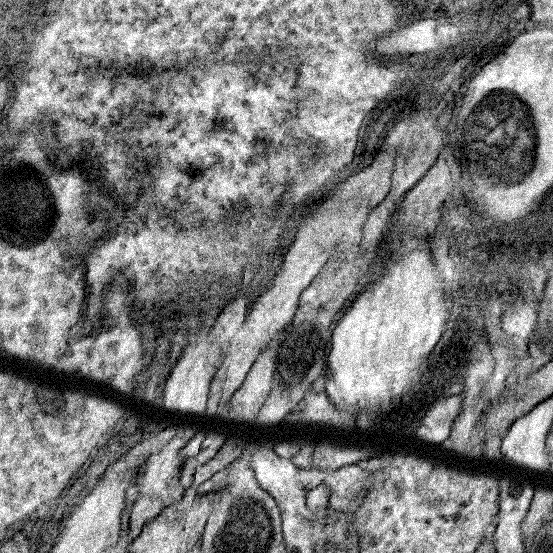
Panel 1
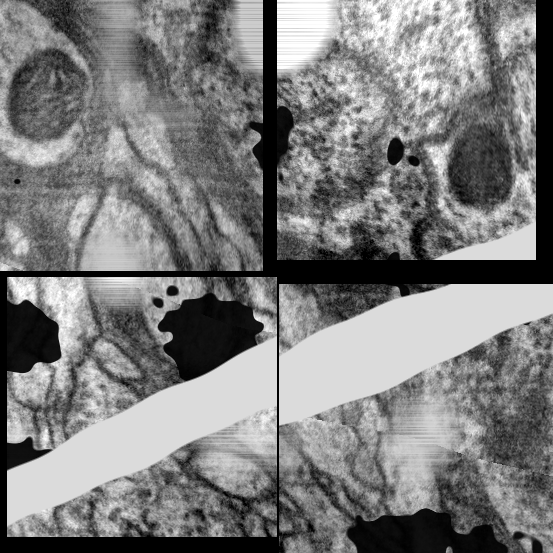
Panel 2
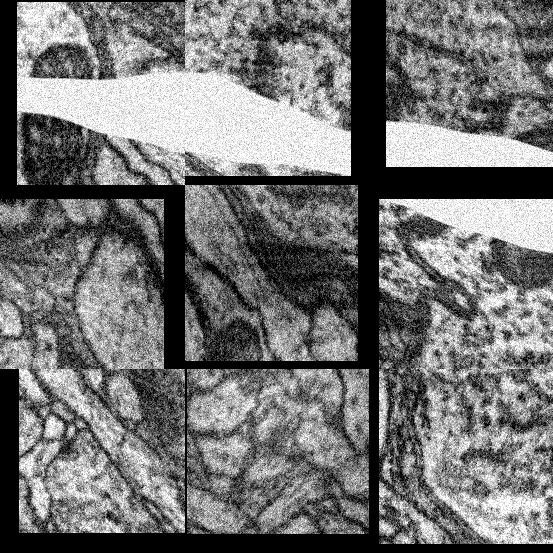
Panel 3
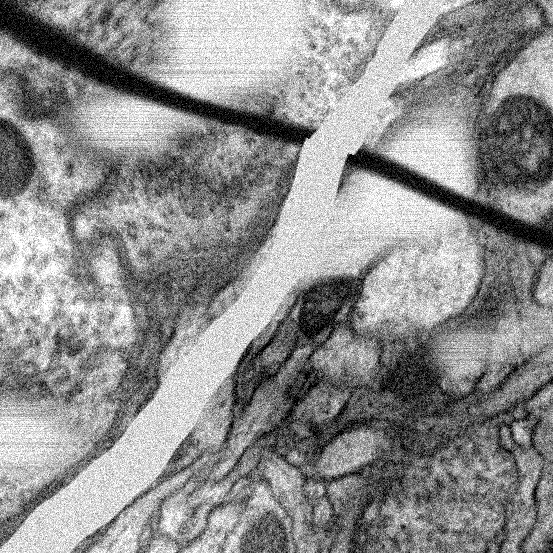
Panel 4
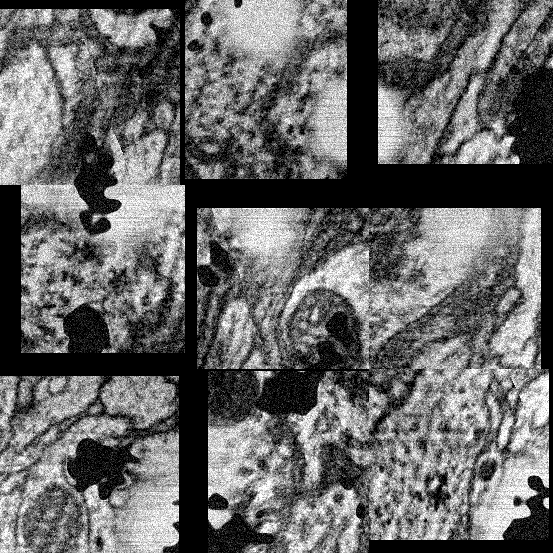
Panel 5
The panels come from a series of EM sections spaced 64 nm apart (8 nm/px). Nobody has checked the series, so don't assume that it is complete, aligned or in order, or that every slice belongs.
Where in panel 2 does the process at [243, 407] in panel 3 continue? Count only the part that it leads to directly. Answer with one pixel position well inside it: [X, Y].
[267, 433]

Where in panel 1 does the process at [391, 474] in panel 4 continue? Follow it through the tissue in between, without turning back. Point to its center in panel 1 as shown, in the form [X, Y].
[379, 462]

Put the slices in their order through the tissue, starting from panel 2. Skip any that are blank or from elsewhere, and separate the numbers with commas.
2, 5, 1, 4, 3

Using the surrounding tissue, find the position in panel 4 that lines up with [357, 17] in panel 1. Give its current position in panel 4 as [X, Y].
[349, 42]

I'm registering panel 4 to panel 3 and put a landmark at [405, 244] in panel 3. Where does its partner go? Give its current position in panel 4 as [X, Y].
[117, 169]

